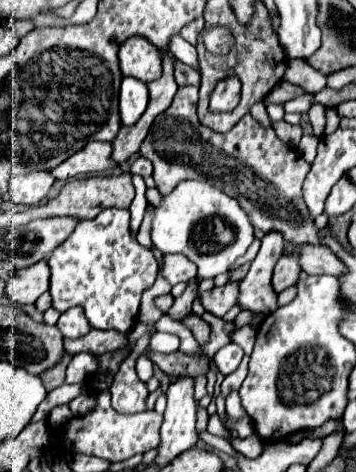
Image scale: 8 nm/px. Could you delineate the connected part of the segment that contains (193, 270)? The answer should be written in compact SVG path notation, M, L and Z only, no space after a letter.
M162 254L162 264L160 264L160 274L174 286L181 282L189 282L197 277L197 267L190 264L184 256L178 254Z

